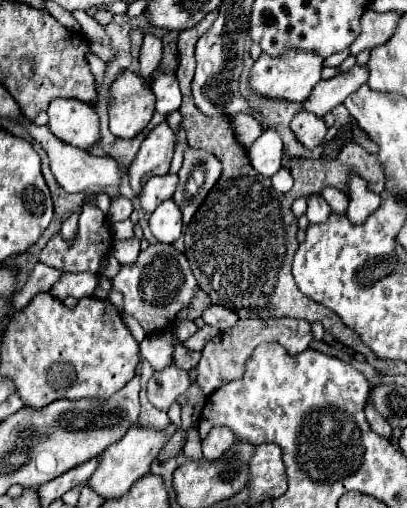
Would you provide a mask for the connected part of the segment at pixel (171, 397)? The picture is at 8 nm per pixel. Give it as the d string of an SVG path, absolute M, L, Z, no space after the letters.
M170 365L158 373L154 373L148 381L148 399L156 409L168 411L172 403L178 401L180 395L186 393L190 387L188 371Z

